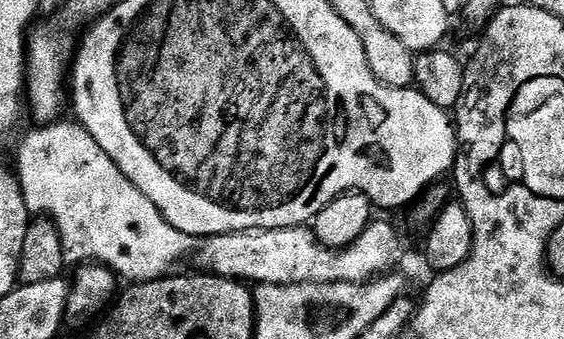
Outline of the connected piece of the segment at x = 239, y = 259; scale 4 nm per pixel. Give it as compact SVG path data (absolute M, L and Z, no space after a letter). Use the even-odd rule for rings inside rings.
M376 219L368 224L365 231L348 248L326 248L310 227L298 228L250 228L244 232L226 232L224 236L206 237L198 245L193 260L200 264L202 271L216 276L229 276L232 280L260 284L332 284L333 282L353 282L363 284L384 274L399 260L403 252L403 240L399 232L387 220Z

